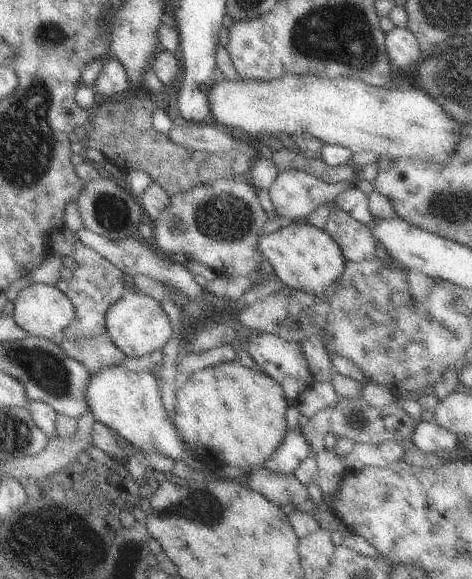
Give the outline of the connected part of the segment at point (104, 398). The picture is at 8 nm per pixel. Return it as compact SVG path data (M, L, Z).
M121 365L92 372L86 387L86 403L92 409L95 421L117 431L138 451L156 451L180 461L185 456L184 442L168 419L160 395L156 375L147 371L128 371Z

